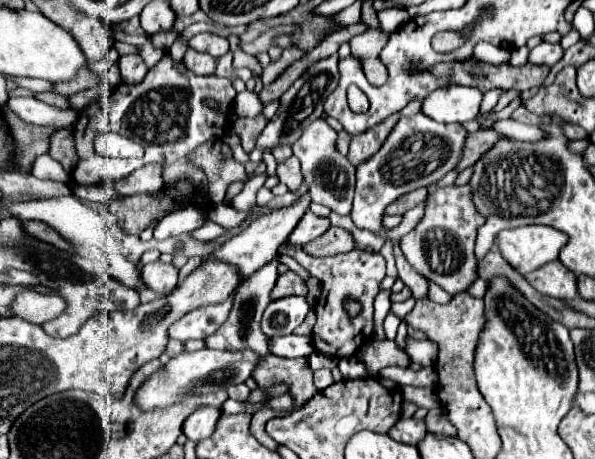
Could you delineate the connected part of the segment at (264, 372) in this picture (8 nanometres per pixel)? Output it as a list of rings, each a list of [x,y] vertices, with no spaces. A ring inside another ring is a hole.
[[[267,353],[253,369],[251,377],[257,381],[259,387],[269,387],[273,383],[289,383],[291,393],[297,399],[295,409],[299,409],[303,403],[307,403],[307,399],[311,399],[317,393],[313,385],[313,371],[307,367],[305,357],[283,359],[283,357]]]

